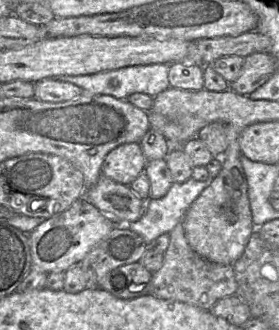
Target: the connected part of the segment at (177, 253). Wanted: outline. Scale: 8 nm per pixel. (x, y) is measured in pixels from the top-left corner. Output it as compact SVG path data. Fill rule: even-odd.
M183 221L172 229L169 238L164 263L153 274L148 294L159 299L184 302L204 310L210 310L223 298L236 295L237 282L233 266L210 262L193 251L186 239Z

